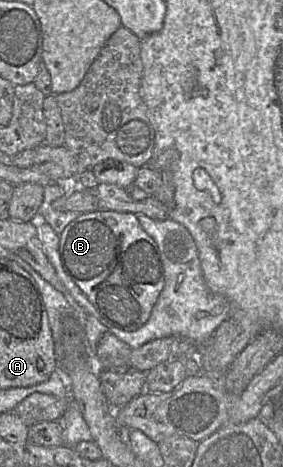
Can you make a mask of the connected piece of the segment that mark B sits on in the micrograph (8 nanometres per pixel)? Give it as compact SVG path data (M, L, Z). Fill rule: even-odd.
M96 210L79 214L71 221L59 235L59 258L63 272L81 289L93 305L96 316L107 327L115 327L124 331L140 328L150 317L152 309L164 287L164 273L160 250L155 241L142 229L136 215L130 212L116 212L110 210Z

